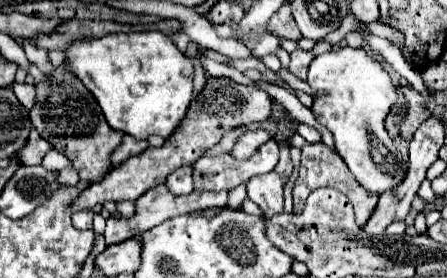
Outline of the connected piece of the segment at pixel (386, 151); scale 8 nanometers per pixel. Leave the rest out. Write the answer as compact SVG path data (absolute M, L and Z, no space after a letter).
M346 45L346 47L332 49L328 53L314 57L314 61L308 67L308 85L312 87L312 99L314 99L312 113L316 115L318 123L322 123L332 133L336 151L342 155L344 163L348 165L350 173L356 177L356 181L364 189L374 191L374 193L384 193L388 189L394 189L406 175L406 161L402 159L402 155L398 153L398 149L394 147L392 139L388 137L388 133L384 129L384 119L398 99L396 85L392 83L384 65L380 61L376 61L374 57L370 57L364 47L354 49L354 47Z

